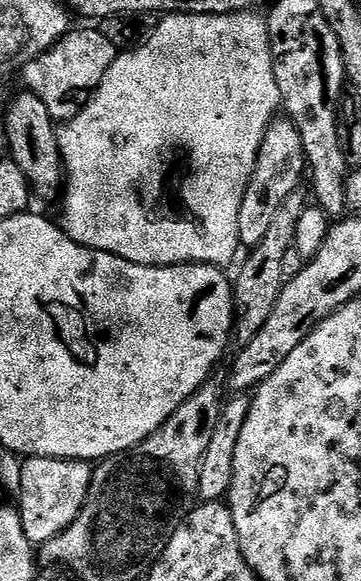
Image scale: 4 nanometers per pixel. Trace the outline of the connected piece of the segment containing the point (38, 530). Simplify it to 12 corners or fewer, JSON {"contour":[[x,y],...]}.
{"contour":[[22,461],[25,534],[48,544],[87,501],[92,465]]}

